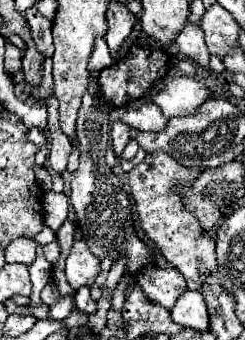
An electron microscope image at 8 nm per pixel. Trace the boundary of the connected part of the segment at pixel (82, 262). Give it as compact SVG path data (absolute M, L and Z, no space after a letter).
M75 240L69 256L67 256L67 282L77 290L81 286L93 286L97 274L99 274L101 258L89 252L85 240Z

